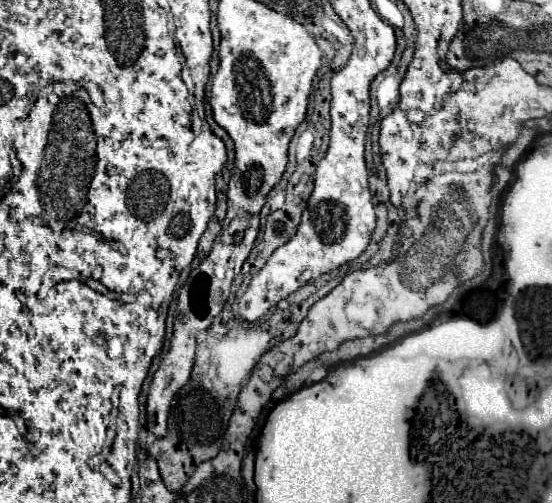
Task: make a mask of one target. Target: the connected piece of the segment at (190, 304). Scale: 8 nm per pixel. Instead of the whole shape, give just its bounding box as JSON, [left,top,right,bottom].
[146,237,236,437]

